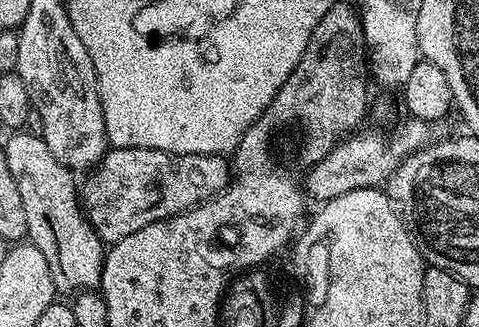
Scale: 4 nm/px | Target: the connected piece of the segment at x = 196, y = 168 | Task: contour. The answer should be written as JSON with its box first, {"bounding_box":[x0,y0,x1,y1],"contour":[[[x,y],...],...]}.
{"bounding_box":[81,148,233,244],"contour":[[[153,148],[108,149],[81,182],[81,205],[87,222],[105,244],[153,224],[192,210],[218,196],[233,177],[228,159],[221,154],[170,154]]]}

